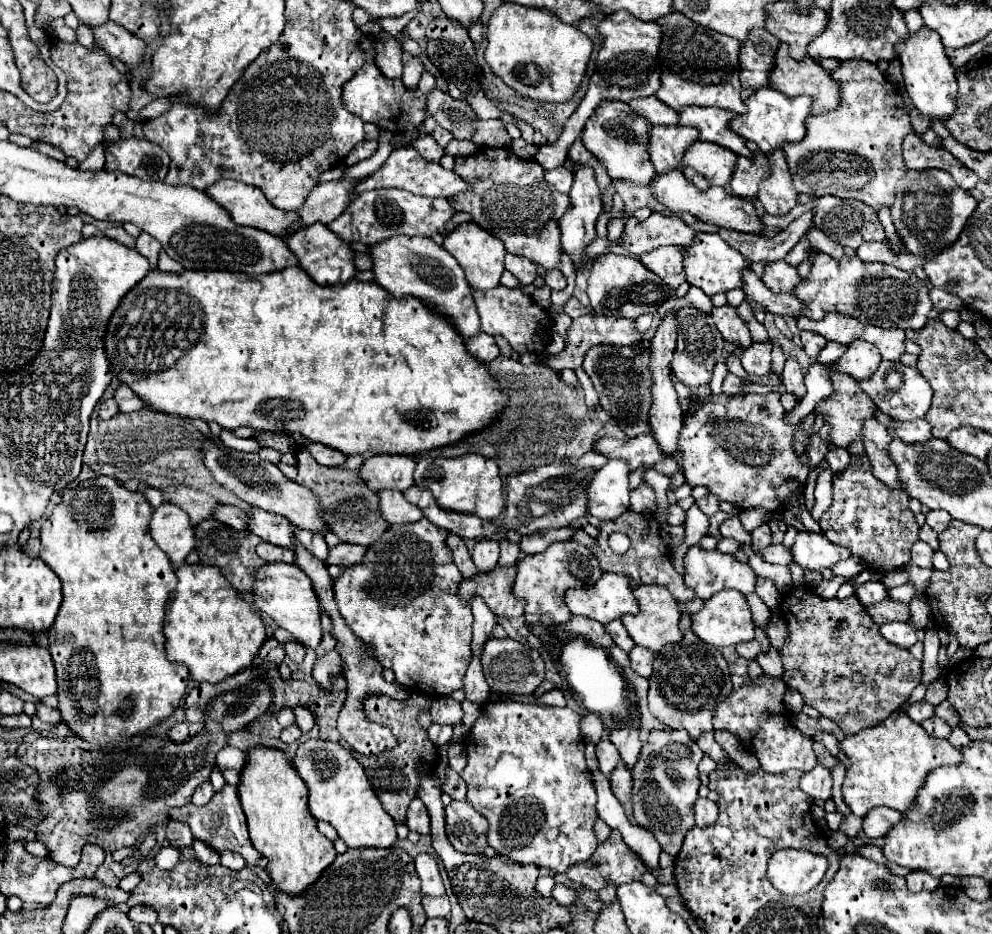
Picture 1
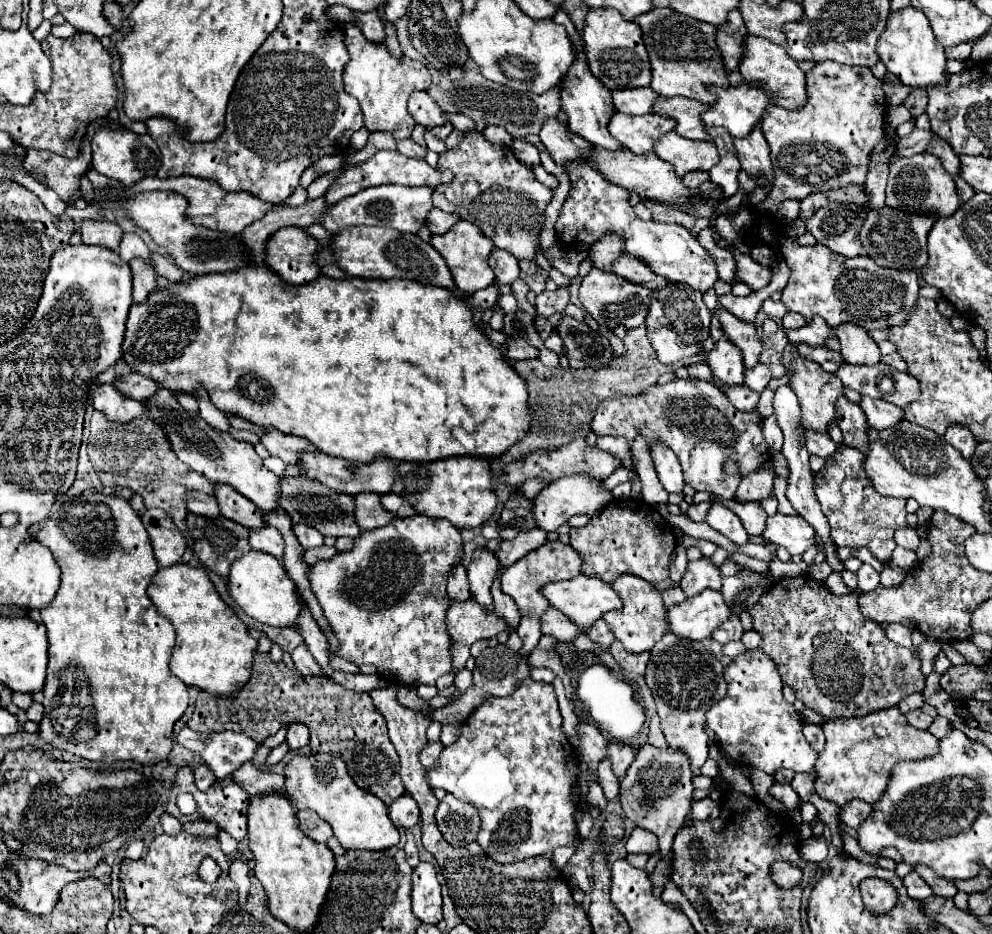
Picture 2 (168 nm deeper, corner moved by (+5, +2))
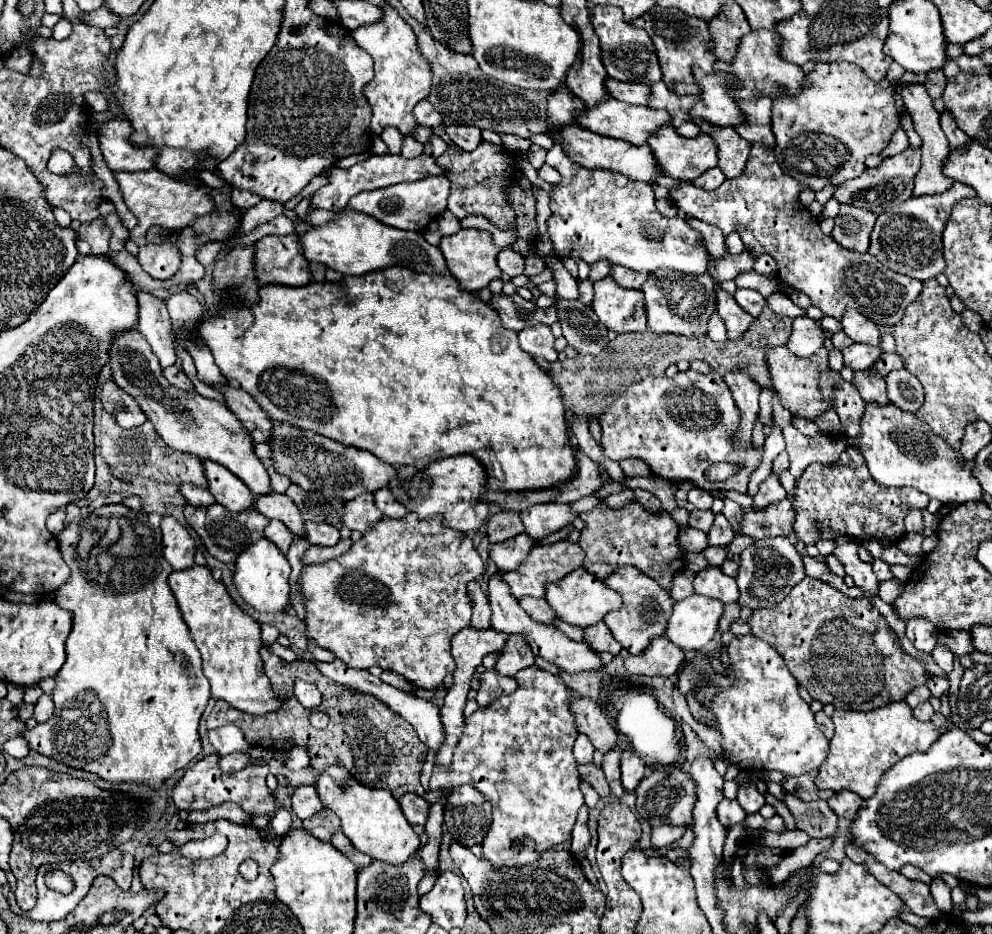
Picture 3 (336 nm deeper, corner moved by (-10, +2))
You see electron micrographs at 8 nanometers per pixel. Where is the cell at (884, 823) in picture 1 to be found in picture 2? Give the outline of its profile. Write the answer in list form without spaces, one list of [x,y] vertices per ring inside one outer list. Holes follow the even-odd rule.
[[[852,800],[852,802],[848,802],[848,804],[844,804],[844,806],[840,808],[840,814],[838,814],[838,816],[840,816],[840,820],[842,820],[846,826],[858,828],[870,812],[872,812],[870,804],[862,802],[862,800]]]

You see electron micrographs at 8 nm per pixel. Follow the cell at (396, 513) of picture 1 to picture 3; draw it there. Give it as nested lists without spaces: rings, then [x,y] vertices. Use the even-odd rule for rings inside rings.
[[[371,492],[361,494],[359,498],[353,498],[347,502],[345,506],[345,516],[343,516],[343,524],[349,530],[359,530],[359,532],[367,532],[375,522],[379,522],[383,518],[381,510],[375,506],[375,498]]]

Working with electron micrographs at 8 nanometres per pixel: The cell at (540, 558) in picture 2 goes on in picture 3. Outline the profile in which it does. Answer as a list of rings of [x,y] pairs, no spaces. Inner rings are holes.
[[[569,540],[555,542],[555,544],[547,544],[547,546],[535,546],[531,550],[531,554],[527,556],[527,560],[517,570],[505,572],[505,578],[503,580],[509,584],[511,594],[515,598],[523,598],[523,596],[545,598],[545,584],[547,582],[557,582],[565,574],[581,568],[583,566],[583,560],[585,560],[585,552],[577,544],[573,544]]]

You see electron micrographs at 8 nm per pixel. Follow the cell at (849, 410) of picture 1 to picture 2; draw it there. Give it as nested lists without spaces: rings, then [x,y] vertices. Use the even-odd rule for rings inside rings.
[[[786,346],[784,352],[782,352],[782,366],[786,368],[786,374],[788,374],[788,386],[796,392],[798,396],[798,402],[800,402],[800,410],[802,410],[802,426],[808,428],[808,430],[816,430],[816,432],[826,432],[828,424],[836,420],[836,398],[842,392],[842,382],[840,378],[836,378],[836,374],[828,374],[824,372],[816,362],[808,360],[808,358],[802,358],[798,354],[798,350],[794,346]]]

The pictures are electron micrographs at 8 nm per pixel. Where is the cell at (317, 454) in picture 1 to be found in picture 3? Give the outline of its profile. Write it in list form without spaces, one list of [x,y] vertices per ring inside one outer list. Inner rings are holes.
[[[215,386],[215,388],[225,394],[229,410],[245,424],[247,430],[251,430],[251,438],[255,442],[273,440],[273,438],[269,438],[269,436],[273,436],[271,418],[267,416],[267,412],[263,412],[261,406],[257,406],[257,402],[251,398],[251,394],[247,394],[243,390],[235,390],[231,386]]]

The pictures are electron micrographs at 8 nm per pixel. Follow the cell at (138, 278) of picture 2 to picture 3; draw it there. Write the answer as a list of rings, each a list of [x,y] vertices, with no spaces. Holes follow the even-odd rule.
[[[145,290],[137,292],[139,302],[139,326],[137,330],[147,338],[151,350],[161,362],[161,368],[175,364],[175,346],[171,342],[171,318],[161,298],[151,296]]]

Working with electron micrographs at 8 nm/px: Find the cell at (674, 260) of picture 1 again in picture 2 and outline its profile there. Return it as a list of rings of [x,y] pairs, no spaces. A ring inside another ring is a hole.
[[[620,256],[614,262],[612,272],[616,276],[620,276],[620,278],[628,278],[628,282],[636,282],[640,286],[648,286],[650,290],[666,286],[666,282],[668,282],[666,278],[654,274],[644,262],[640,262],[638,258],[632,258],[632,256]]]

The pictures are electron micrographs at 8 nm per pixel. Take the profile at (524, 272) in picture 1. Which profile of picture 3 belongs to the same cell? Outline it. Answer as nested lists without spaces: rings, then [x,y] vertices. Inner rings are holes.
[[[503,248],[499,252],[497,264],[503,270],[503,274],[507,274],[509,278],[515,278],[515,276],[523,274],[523,270],[525,270],[525,258],[519,252],[511,250],[511,248]]]

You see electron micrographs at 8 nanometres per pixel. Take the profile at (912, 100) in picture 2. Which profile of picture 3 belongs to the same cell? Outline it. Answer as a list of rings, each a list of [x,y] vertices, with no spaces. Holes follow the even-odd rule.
[[[935,70],[935,72],[927,74],[927,80],[925,80],[927,94],[929,94],[931,98],[941,98],[941,94],[943,94],[943,90],[945,90],[945,82],[947,82],[947,78],[945,78],[943,70]]]

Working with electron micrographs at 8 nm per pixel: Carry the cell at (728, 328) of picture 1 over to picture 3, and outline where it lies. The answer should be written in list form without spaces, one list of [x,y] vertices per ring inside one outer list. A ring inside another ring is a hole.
[[[731,370],[727,374],[723,374],[725,384],[731,388],[735,404],[741,410],[741,426],[739,426],[739,434],[735,434],[737,438],[737,446],[751,446],[751,430],[759,412],[759,384],[751,378],[751,374],[747,370]]]

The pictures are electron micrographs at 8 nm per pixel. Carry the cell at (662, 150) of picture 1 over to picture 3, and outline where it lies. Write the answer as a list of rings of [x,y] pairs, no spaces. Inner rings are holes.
[[[615,98],[591,108],[591,110],[585,110],[583,114],[579,114],[579,124],[583,128],[589,128],[597,134],[603,134],[603,136],[611,136],[611,138],[619,138],[619,140],[625,140],[633,146],[643,146],[647,144],[647,140],[661,128],[661,126],[667,126],[671,124],[671,116],[665,112],[665,110],[653,110],[653,108],[643,108],[643,106],[631,106],[631,104],[625,104],[625,102],[619,102]]]

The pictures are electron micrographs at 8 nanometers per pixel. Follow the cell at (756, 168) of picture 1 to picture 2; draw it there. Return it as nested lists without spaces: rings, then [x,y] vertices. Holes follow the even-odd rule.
[[[708,128],[708,134],[712,136],[712,142],[716,144],[720,152],[720,162],[712,166],[710,170],[710,180],[718,186],[722,186],[724,196],[730,198],[738,190],[738,172],[740,172],[740,162],[736,158],[736,150],[732,144],[732,136],[726,130],[720,128]]]

